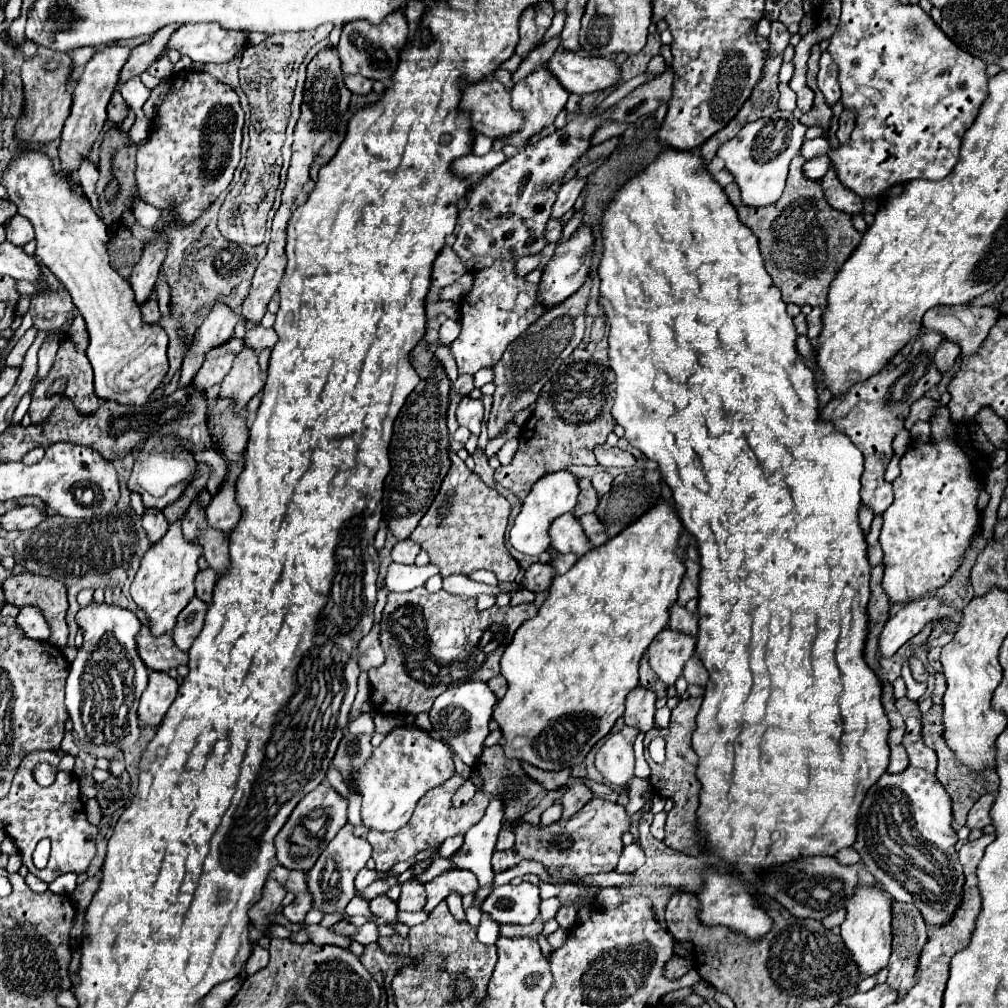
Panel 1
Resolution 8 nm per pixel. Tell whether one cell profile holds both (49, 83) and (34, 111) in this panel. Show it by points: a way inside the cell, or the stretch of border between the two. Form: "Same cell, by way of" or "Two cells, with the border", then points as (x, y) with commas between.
Same cell, by way of (39, 98)

